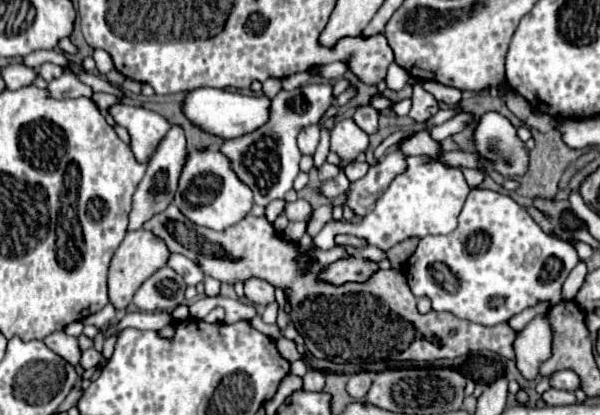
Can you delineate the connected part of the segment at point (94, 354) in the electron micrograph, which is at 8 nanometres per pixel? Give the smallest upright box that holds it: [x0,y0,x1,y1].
[81,348,103,370]

